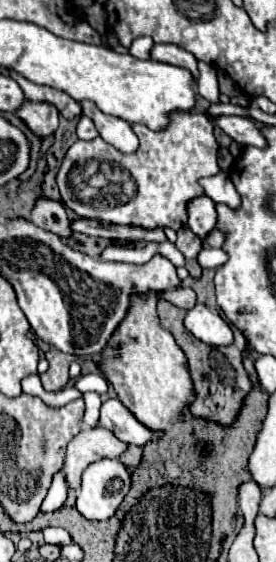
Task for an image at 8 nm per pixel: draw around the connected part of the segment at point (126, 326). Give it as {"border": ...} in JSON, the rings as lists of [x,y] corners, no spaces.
{"border":[[[179,287],[173,293],[131,293],[131,303],[125,319],[117,325],[107,345],[101,351],[99,369],[113,385],[121,403],[149,429],[163,433],[171,417],[175,417],[193,397],[193,385],[187,369],[187,359],[173,335],[167,333],[157,317],[157,303],[165,299],[181,309],[193,309],[197,299],[189,287]]]}

